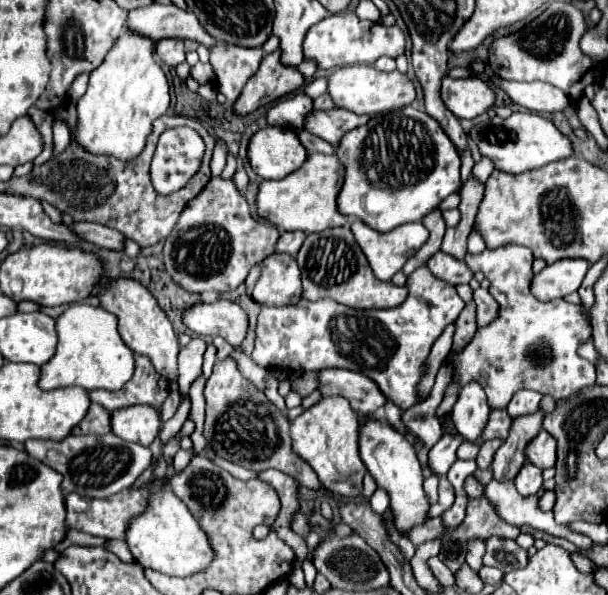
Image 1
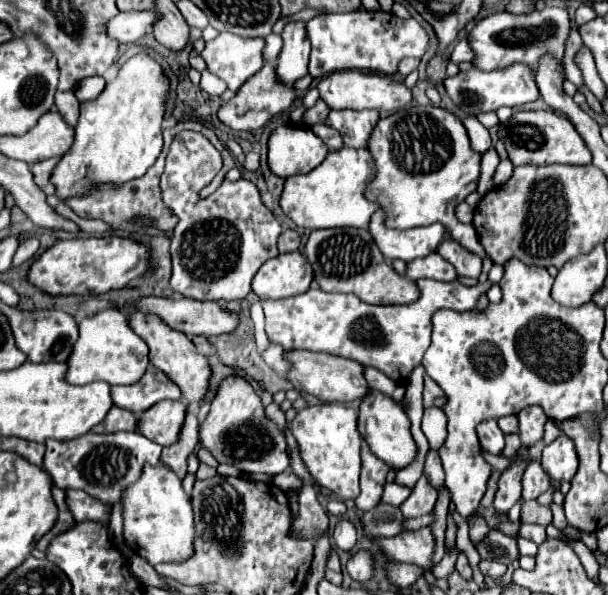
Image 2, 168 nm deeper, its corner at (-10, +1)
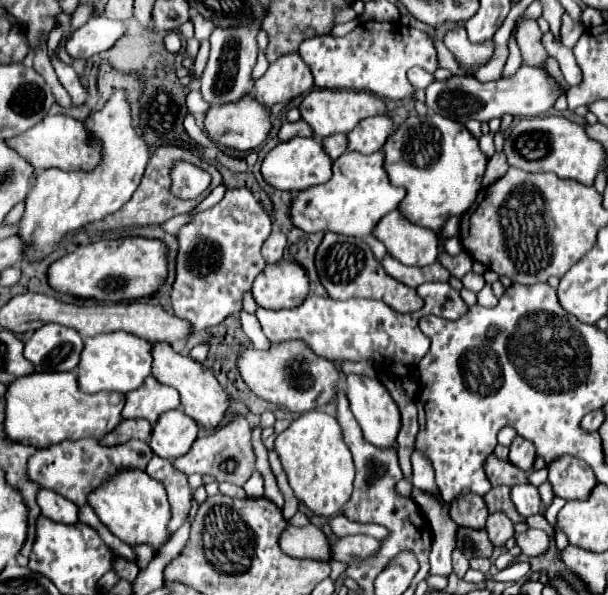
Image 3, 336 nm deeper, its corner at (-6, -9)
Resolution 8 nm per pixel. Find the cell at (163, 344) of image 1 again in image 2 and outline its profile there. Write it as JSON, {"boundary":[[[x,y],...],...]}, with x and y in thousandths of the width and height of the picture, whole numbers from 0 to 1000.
{"boundary":[[[224,528],[224,534],[214,534],[214,548],[243,578],[247,612],[253,612],[286,645],[296,649],[299,672],[306,672],[309,679],[332,676],[339,659],[342,659],[342,642],[345,642],[345,632],[349,632],[349,618],[345,618],[339,598],[332,598],[322,588],[316,571],[306,561],[296,561],[296,558],[283,555],[280,548],[270,548],[270,541],[263,541],[263,534],[257,534],[253,528]]]}

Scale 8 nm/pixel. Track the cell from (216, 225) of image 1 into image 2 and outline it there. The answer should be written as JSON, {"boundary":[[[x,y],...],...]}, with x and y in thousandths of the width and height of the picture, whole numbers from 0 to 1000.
{"boundary":[[[273,286],[266,296],[266,333],[293,363],[293,376],[283,387],[283,467],[280,481],[306,501],[378,508],[401,504],[414,484],[414,467],[424,450],[457,430],[454,403],[461,397],[461,376],[447,356],[431,343],[424,316],[395,299],[391,306],[368,303],[355,326],[339,336],[326,333],[322,319],[313,319],[293,286]]]}

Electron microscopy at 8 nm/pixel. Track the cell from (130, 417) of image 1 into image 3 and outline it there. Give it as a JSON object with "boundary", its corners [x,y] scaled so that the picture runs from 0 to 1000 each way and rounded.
{"boundary":[[[299,689],[270,692],[250,716],[250,733],[243,739],[253,763],[273,773],[303,766],[326,733],[326,713],[309,703]]]}

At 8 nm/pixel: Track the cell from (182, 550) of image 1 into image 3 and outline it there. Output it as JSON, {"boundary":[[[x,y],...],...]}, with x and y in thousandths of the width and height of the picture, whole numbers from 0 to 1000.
{"boundary":[[[204,790],[194,800],[188,800],[178,813],[158,820],[145,834],[145,847],[161,864],[164,877],[178,884],[178,891],[194,901],[211,918],[224,914],[243,914],[257,924],[263,924],[276,904],[276,874],[283,867],[276,834],[270,827],[270,817],[260,807],[250,807],[237,790]]]}

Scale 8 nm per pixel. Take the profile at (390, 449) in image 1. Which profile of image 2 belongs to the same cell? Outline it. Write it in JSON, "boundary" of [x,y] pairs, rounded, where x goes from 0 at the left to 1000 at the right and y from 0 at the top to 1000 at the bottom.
{"boundary":[[[609,655],[599,666],[589,692],[589,723],[595,736],[605,743],[612,763],[632,770],[632,776],[638,776],[648,790],[671,783],[684,766],[684,743],[674,729],[674,703],[664,682],[622,655]]]}

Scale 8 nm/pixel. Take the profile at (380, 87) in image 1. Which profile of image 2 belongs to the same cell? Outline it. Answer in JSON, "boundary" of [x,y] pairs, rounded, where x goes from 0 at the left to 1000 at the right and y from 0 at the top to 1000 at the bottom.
{"boundary":[[[569,118],[569,121],[553,121],[533,128],[520,141],[526,165],[536,171],[543,185],[599,185],[599,182],[615,182],[615,185],[632,185],[632,188],[651,188],[664,182],[678,168],[678,155],[655,134],[641,128],[625,128],[625,124],[605,124],[605,121],[586,121],[586,118]]]}

